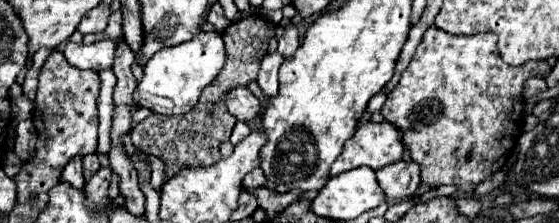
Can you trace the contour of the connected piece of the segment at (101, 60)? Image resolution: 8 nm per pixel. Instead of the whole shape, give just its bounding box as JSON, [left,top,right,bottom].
[63,40,115,70]

